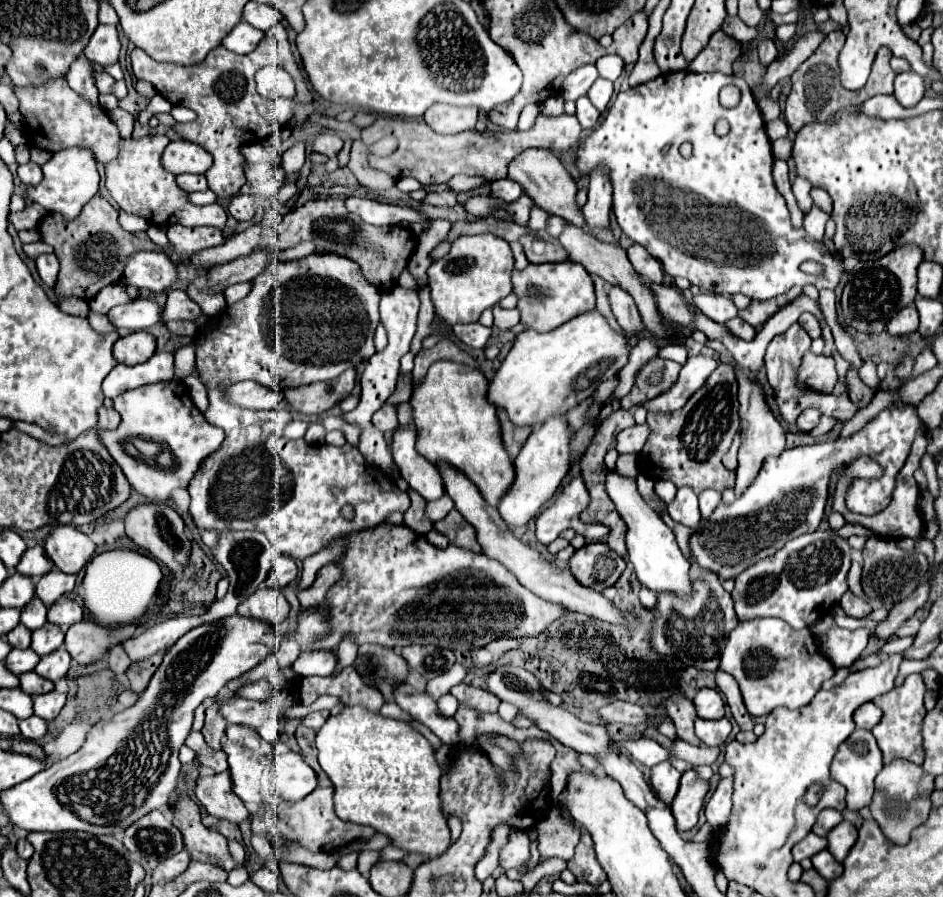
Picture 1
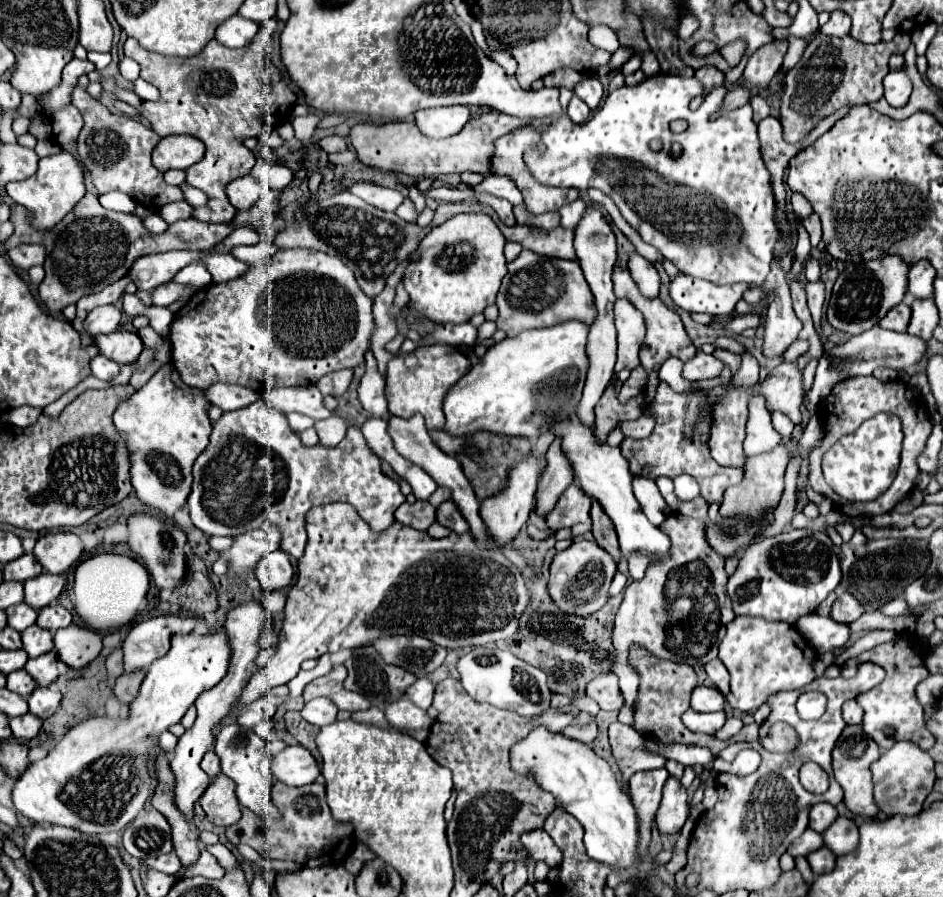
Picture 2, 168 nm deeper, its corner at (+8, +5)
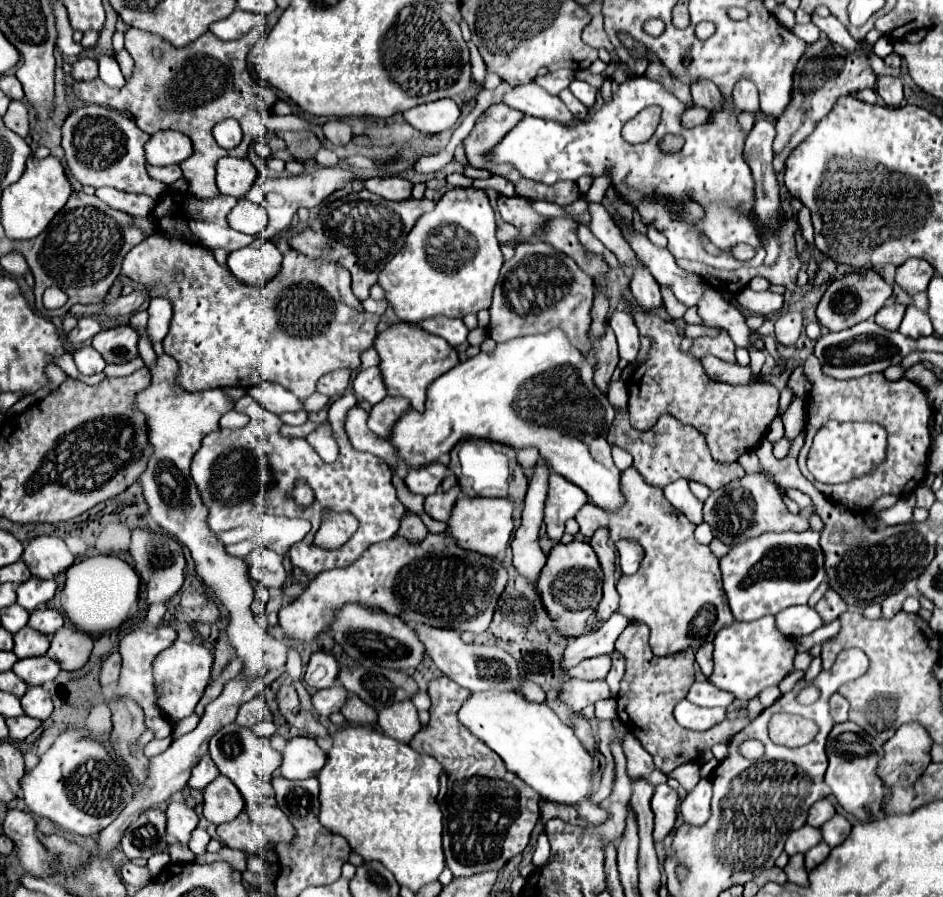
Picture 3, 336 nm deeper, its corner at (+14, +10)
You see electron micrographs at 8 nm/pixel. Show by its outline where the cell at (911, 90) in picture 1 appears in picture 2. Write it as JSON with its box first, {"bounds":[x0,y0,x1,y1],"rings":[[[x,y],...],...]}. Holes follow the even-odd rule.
{"bounds":[883,71,911,107],"rings":[[[893,71],[883,79],[885,99],[891,107],[903,107],[911,95],[911,81],[903,71]]]}

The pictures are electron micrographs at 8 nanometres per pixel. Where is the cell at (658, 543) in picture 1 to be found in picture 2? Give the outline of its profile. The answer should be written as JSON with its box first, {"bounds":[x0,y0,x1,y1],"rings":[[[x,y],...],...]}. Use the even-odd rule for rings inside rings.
{"bounds":[443,321,671,557],"rings":[[[567,321],[549,329],[523,331],[519,337],[507,337],[489,347],[485,357],[447,391],[443,401],[447,419],[443,431],[455,437],[489,431],[497,435],[537,439],[539,433],[549,427],[555,437],[561,437],[561,449],[571,461],[579,487],[599,501],[613,521],[623,555],[629,555],[635,549],[645,549],[651,557],[655,553],[665,557],[671,541],[659,527],[651,525],[641,511],[641,505],[633,495],[633,475],[625,457],[617,447],[599,443],[595,429],[583,425],[577,417],[577,405],[587,373],[587,331],[589,327],[585,323]]]}

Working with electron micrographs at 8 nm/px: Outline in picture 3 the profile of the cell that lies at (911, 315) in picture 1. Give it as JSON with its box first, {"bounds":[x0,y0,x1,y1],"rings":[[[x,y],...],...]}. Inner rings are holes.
{"bounds":[875,302,905,330],"rings":[[[891,302],[887,306],[883,306],[877,314],[875,314],[875,322],[881,324],[883,328],[889,328],[889,330],[897,330],[901,320],[903,320],[903,314],[905,314],[905,306],[903,304],[897,304],[897,302]]]}

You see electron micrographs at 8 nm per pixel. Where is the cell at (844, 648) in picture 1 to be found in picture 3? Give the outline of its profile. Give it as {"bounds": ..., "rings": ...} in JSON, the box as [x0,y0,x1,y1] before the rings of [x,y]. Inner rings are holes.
{"bounds":[775,606,825,638],"rings":[[[809,606],[785,608],[785,612],[779,612],[775,620],[777,620],[777,628],[785,632],[785,636],[791,636],[791,638],[807,636],[825,624],[823,618],[817,616],[817,610]]]}

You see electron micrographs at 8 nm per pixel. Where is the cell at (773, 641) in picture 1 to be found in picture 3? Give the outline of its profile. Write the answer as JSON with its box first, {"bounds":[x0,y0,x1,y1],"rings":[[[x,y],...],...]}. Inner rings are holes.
{"bounds":[709,616,797,704],"rings":[[[763,616],[753,622],[733,622],[717,632],[713,646],[715,670],[709,680],[717,688],[735,694],[739,704],[747,704],[769,686],[779,686],[781,680],[793,672],[797,654],[795,642],[777,630],[775,616]]]}

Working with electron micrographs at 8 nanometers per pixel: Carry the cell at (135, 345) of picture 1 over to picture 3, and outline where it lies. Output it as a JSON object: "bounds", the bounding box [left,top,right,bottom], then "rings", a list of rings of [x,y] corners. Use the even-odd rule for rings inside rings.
{"bounds":[93,326,139,364],"rings":[[[117,326],[93,336],[93,348],[109,364],[125,364],[137,356],[137,340],[139,334],[133,328]]]}

